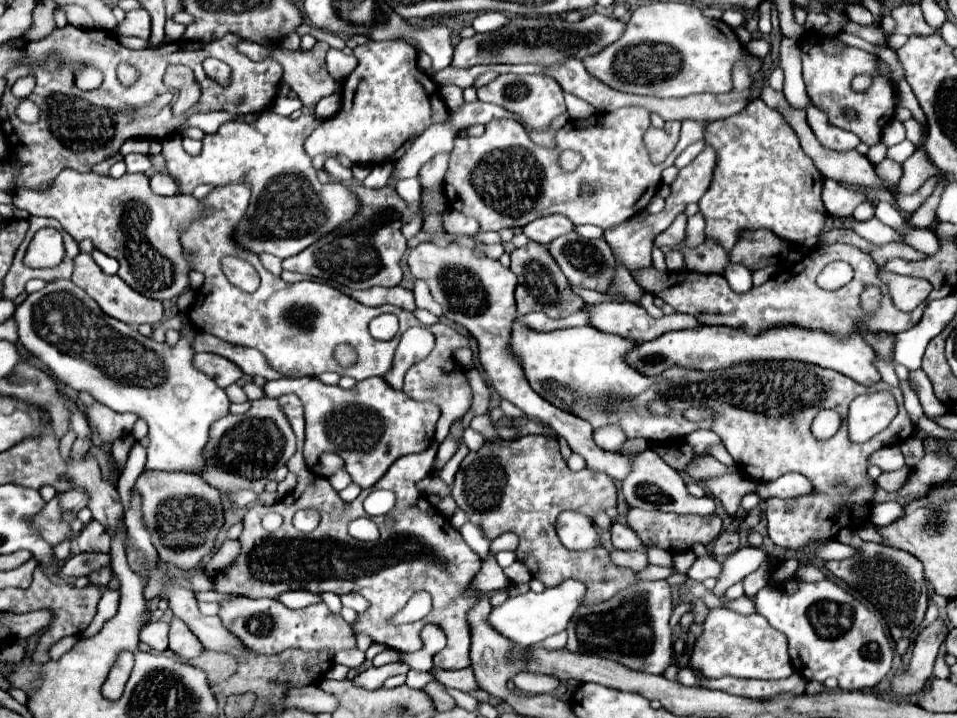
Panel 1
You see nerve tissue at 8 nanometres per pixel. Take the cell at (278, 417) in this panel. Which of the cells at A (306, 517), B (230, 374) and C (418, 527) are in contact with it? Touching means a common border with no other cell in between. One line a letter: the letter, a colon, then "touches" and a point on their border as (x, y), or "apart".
A: apart
B: apart
C: touches (290, 427)

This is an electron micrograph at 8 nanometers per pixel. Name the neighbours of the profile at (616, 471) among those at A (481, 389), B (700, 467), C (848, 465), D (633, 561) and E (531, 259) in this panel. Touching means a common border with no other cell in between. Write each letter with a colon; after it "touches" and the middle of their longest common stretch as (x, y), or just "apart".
A: touches (486, 378)
B: apart
C: touches (536, 391)
D: apart
E: touches (515, 289)

